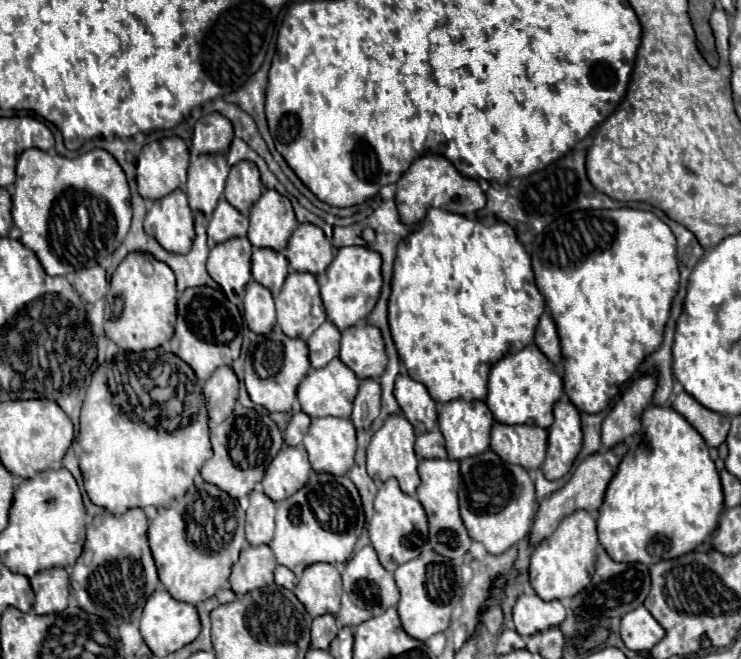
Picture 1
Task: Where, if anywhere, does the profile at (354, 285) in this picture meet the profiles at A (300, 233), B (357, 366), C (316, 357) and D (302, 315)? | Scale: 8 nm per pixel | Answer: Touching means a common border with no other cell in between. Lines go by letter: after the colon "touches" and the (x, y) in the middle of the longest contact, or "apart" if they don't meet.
A: touches (329, 264)
B: touches (353, 325)
C: touches (334, 324)
D: touches (322, 301)

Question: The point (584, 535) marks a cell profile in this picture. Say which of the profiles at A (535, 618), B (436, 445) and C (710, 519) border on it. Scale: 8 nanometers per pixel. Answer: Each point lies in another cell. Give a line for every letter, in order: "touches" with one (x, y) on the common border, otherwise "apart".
A: touches (544, 599)
B: apart
C: touches (596, 531)

